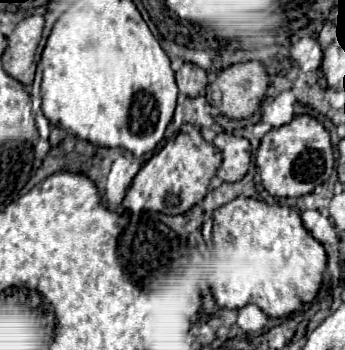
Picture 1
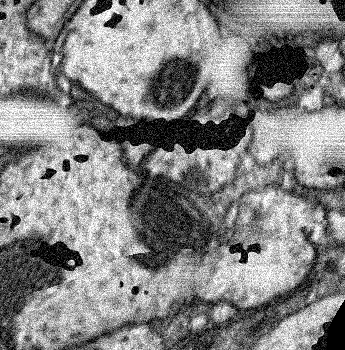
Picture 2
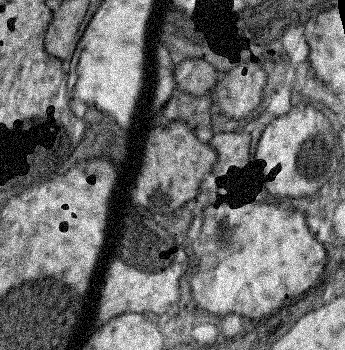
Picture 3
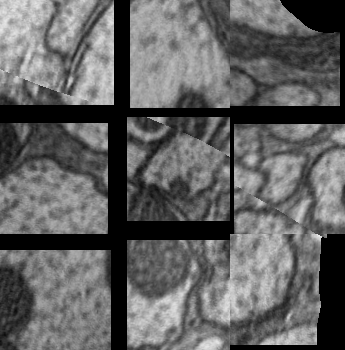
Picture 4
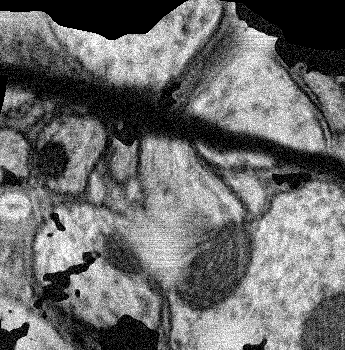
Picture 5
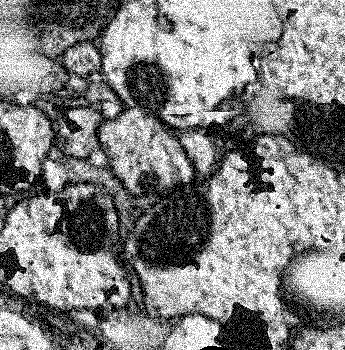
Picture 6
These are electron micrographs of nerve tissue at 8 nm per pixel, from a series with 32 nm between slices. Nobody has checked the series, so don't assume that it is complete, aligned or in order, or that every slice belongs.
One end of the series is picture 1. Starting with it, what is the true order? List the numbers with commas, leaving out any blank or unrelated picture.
1, 2, 3, 4, 5, 6

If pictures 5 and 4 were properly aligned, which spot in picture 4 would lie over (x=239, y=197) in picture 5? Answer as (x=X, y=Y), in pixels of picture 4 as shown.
(x=143, y=165)

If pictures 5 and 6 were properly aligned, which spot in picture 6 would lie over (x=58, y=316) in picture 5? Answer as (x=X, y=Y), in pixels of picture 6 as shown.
(x=23, y=304)

